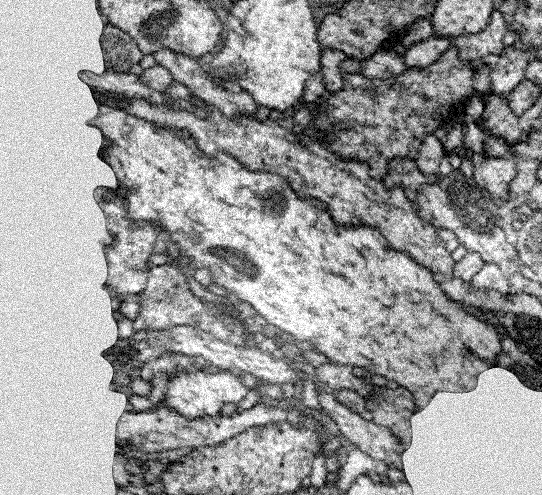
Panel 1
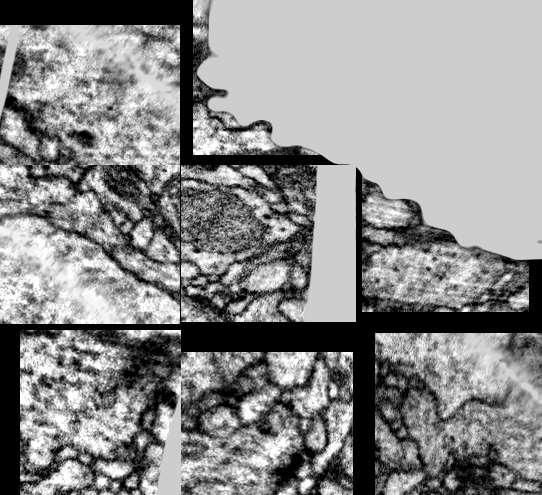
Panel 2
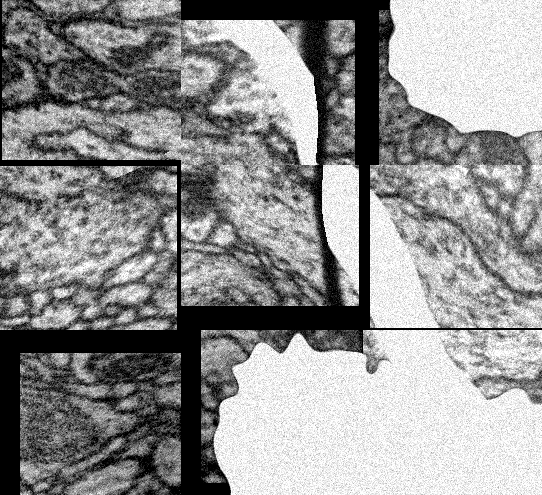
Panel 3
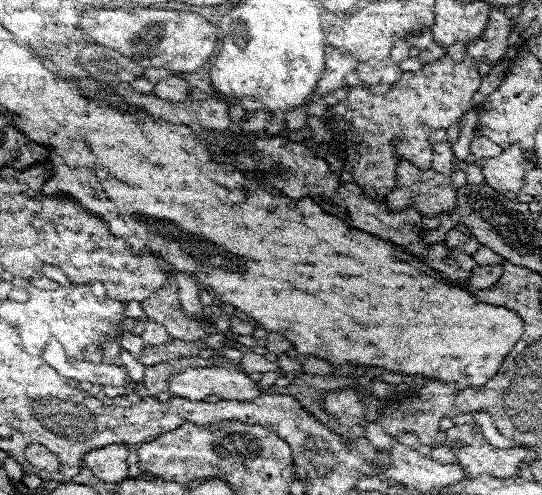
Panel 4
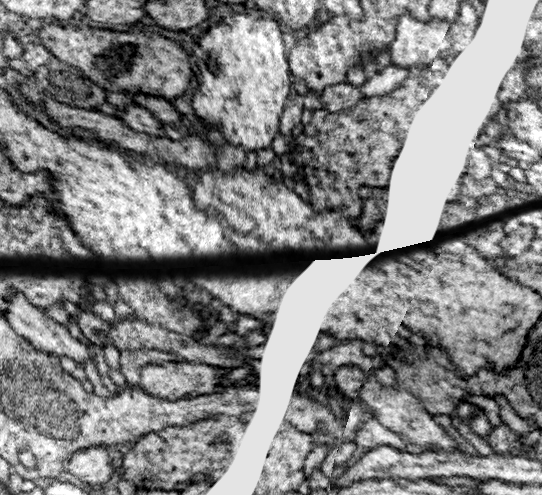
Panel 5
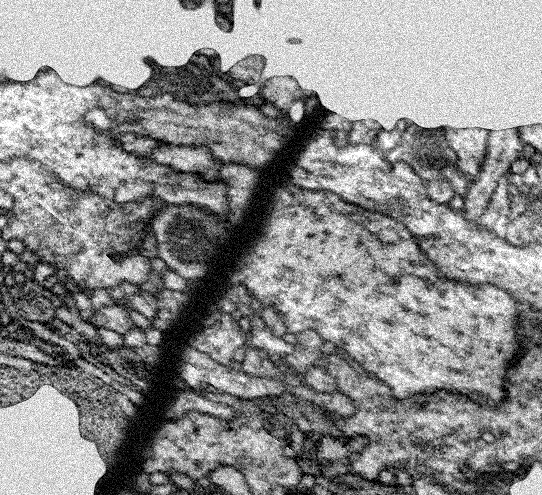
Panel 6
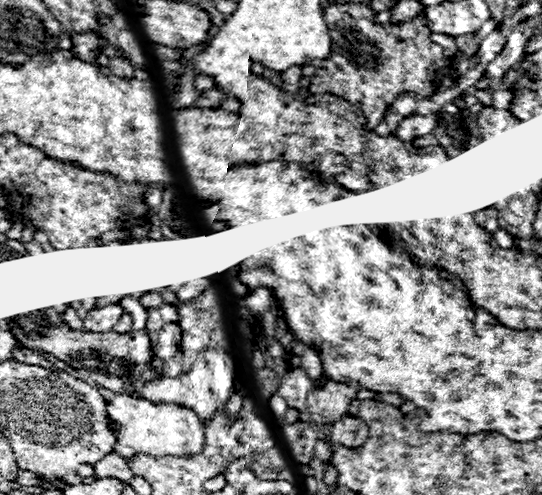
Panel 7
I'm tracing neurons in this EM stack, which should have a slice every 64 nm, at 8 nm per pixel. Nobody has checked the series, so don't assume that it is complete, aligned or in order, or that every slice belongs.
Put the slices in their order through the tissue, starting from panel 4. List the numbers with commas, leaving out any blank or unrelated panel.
4, 5, 1, 2, 3, 6, 7

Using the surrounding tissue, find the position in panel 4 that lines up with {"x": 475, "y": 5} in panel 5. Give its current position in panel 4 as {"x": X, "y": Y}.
{"x": 509, "y": 12}

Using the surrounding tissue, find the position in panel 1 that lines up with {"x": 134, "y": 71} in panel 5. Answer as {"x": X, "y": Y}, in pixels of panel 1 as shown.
{"x": 171, "y": 36}

